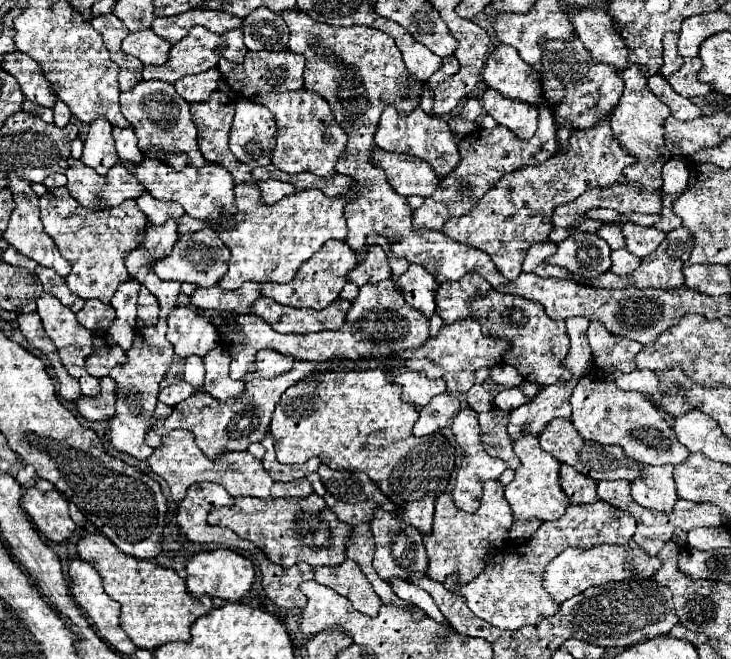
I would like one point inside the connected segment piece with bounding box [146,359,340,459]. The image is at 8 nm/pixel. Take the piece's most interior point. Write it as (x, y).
(232, 425)

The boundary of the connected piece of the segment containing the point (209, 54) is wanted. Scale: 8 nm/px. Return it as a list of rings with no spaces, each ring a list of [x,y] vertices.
[[[194,27],[182,41],[178,41],[176,45],[172,45],[170,49],[170,55],[168,55],[168,61],[160,67],[154,67],[154,65],[144,65],[142,69],[142,79],[148,81],[148,79],[158,79],[158,81],[166,81],[166,83],[176,83],[180,77],[184,75],[190,75],[190,73],[202,73],[206,69],[212,69],[218,65],[218,59],[228,59],[228,61],[234,61],[234,63],[242,63],[244,57],[246,57],[246,47],[244,47],[244,41],[242,41],[242,31],[240,29],[234,29],[234,31],[228,31],[224,35],[216,35],[212,31],[206,31],[204,27]]]

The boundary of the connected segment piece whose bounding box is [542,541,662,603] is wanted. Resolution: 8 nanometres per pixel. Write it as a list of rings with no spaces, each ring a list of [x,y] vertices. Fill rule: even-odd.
[[[634,541],[626,545],[598,545],[592,549],[568,547],[546,567],[542,583],[556,603],[564,603],[566,599],[586,591],[588,587],[598,587],[610,581],[624,581],[636,575],[642,575],[642,579],[650,579],[660,569],[660,565],[662,561],[658,557],[646,555],[646,551],[642,551],[642,547],[638,547]],[[628,545],[634,545],[634,549],[630,549]]]

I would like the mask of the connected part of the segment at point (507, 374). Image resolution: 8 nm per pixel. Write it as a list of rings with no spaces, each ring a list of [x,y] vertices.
[[[494,365],[490,367],[490,371],[492,371],[492,381],[504,387],[518,387],[522,383],[522,375],[514,371],[514,367],[510,365]]]

